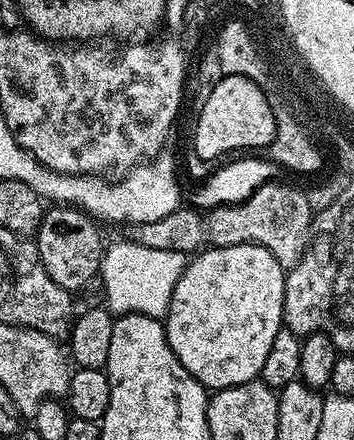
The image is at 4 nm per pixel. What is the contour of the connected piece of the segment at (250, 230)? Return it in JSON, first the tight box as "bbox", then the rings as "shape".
{"bbox":[204,183,314,270],"shape":[[[266,183],[238,204],[224,204],[211,209],[204,216],[207,243],[217,248],[257,244],[270,250],[285,270],[294,267],[304,257],[310,243],[314,213],[303,191],[280,183]]]}

